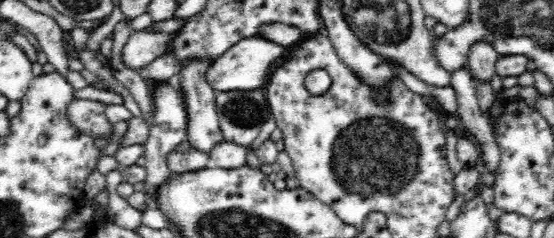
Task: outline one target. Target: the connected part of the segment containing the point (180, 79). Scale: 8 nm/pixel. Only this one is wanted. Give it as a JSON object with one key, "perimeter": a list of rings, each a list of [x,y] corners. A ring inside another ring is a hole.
{"perimeter":[[[190,58],[190,60],[184,62],[178,69],[178,72],[168,80],[173,86],[180,88],[185,95],[188,118],[186,140],[193,148],[202,150],[207,154],[211,152],[211,149],[214,148],[214,146],[222,144],[222,142],[225,141],[219,126],[219,119],[216,111],[216,92],[208,85],[207,78],[205,77],[208,66],[210,66],[210,64],[207,60]]]}

